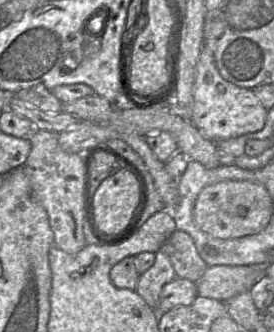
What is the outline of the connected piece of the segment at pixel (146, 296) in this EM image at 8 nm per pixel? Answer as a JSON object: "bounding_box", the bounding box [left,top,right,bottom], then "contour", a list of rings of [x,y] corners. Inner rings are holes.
{"bounding_box":[135,250,176,312],"contour":[[[159,250],[155,253],[153,265],[139,275],[135,291],[144,299],[149,307],[157,312],[163,286],[176,277],[169,257]]]}

